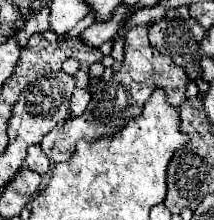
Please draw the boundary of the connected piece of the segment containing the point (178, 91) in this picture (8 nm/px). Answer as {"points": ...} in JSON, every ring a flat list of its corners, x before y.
{"points":[[138,25,132,27,126,37,124,37,124,61,120,65,120,71,112,75,112,79,92,97,92,101,88,103,86,111,76,117,76,119,68,119,62,121,60,125,56,125,56,129,52,129,44,141,40,143,42,151,46,153,50,163,60,163,60,161,68,161,76,149,78,141,94,141,100,137,108,137,114,135,116,131,120,131,128,119,140,115,144,103,148,101,150,93,160,87,166,91,168,101,172,105,180,105,186,97,184,97,184,89,186,89,188,77,184,73,182,67,178,67,176,63,170,61,170,57,156,53,156,49,150,47,148,43,148,25]]}

